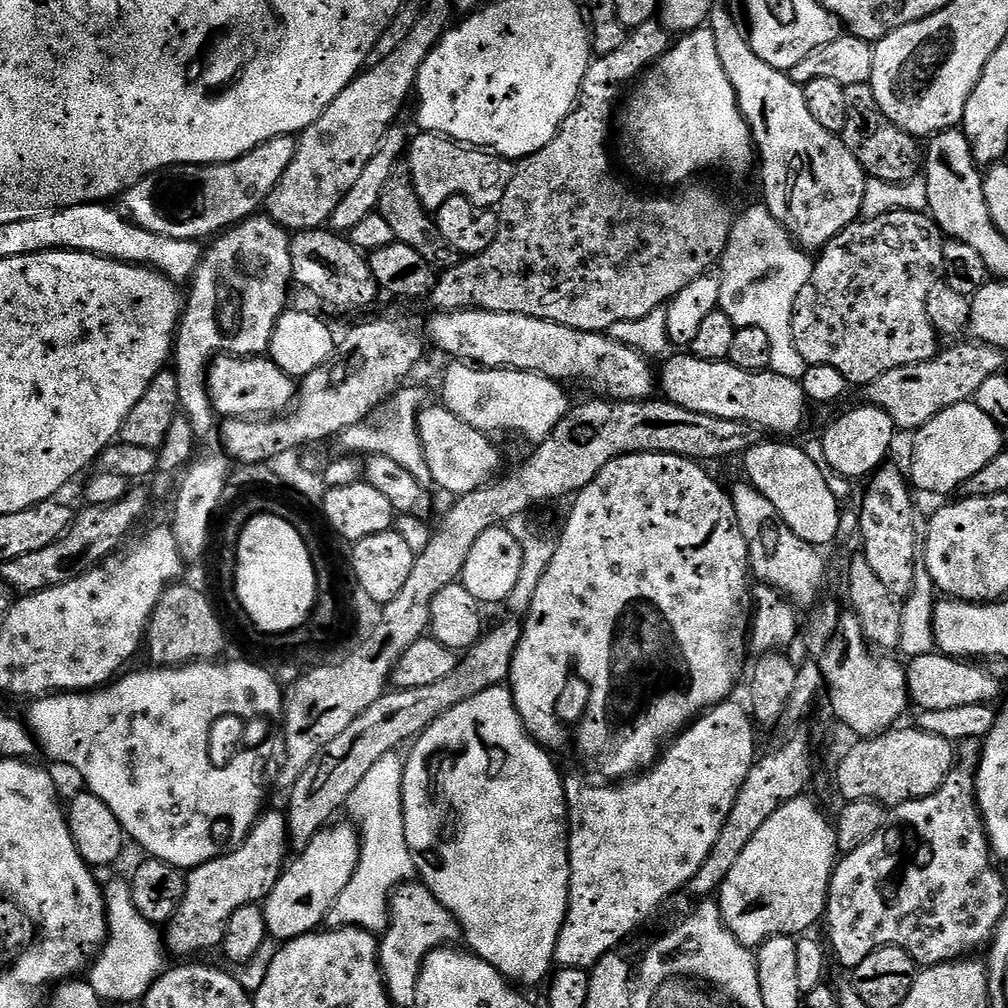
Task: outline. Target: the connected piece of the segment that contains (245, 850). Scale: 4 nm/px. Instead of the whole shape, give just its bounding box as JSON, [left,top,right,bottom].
[162,810,288,958]

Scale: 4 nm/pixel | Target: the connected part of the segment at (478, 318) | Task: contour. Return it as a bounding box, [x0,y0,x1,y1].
[426,308,658,400]

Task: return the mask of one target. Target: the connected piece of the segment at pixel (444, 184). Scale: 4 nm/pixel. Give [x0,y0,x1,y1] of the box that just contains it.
[406,131,516,213]

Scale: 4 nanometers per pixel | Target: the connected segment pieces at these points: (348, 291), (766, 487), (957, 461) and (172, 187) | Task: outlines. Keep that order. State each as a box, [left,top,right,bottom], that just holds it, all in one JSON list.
[[290,227,378,312],[743,442,840,546],[910,402,1005,496],[122,136,297,242]]

